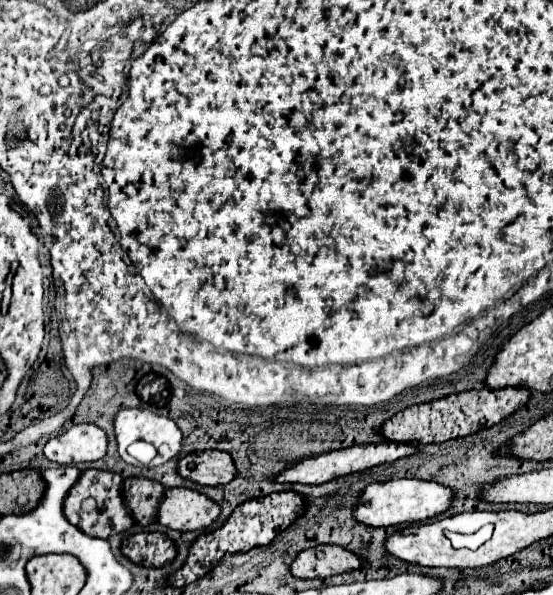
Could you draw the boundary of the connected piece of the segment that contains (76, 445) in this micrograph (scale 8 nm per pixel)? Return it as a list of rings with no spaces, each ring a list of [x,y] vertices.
[[[82,423],[52,437],[44,447],[44,455],[58,465],[72,465],[84,461],[98,461],[106,455],[106,449],[106,433],[98,425]]]

